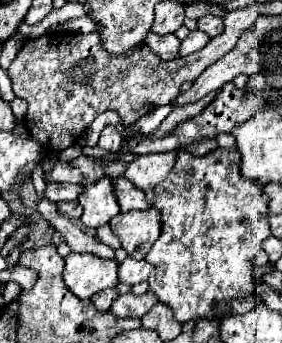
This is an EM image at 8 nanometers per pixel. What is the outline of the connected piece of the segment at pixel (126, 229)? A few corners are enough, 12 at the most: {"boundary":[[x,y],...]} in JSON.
{"boundary":[[156,208],[120,212],[110,228],[142,260],[160,236]]}

